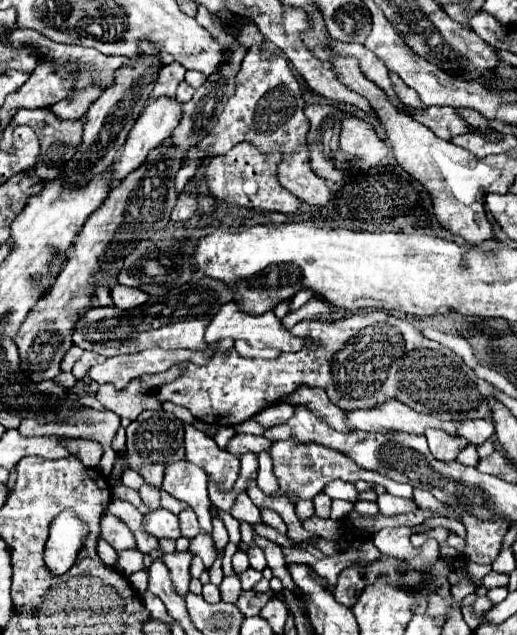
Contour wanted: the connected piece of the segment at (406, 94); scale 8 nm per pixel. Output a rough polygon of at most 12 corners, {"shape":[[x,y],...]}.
{"shape":[[390,73],[398,99],[410,109],[426,109],[418,95],[408,85],[398,81],[396,73]]}

